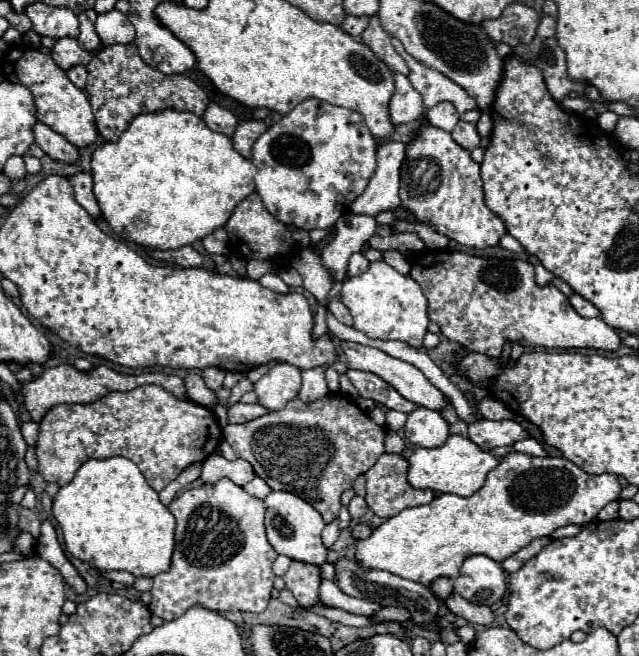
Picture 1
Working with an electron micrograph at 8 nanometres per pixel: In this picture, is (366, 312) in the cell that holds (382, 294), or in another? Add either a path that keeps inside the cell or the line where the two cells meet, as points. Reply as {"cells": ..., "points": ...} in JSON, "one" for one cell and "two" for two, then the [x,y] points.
{"cells":"one","points":[[377,305]]}

